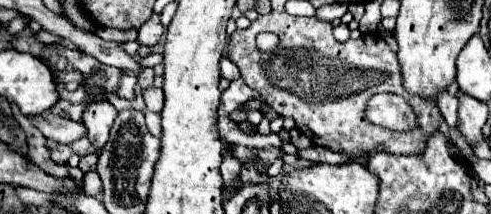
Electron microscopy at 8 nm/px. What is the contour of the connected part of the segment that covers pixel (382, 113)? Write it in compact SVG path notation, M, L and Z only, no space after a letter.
M392 93L374 95L366 105L366 113L372 123L384 125L392 131L410 131L418 127L414 111L408 105L408 101Z

